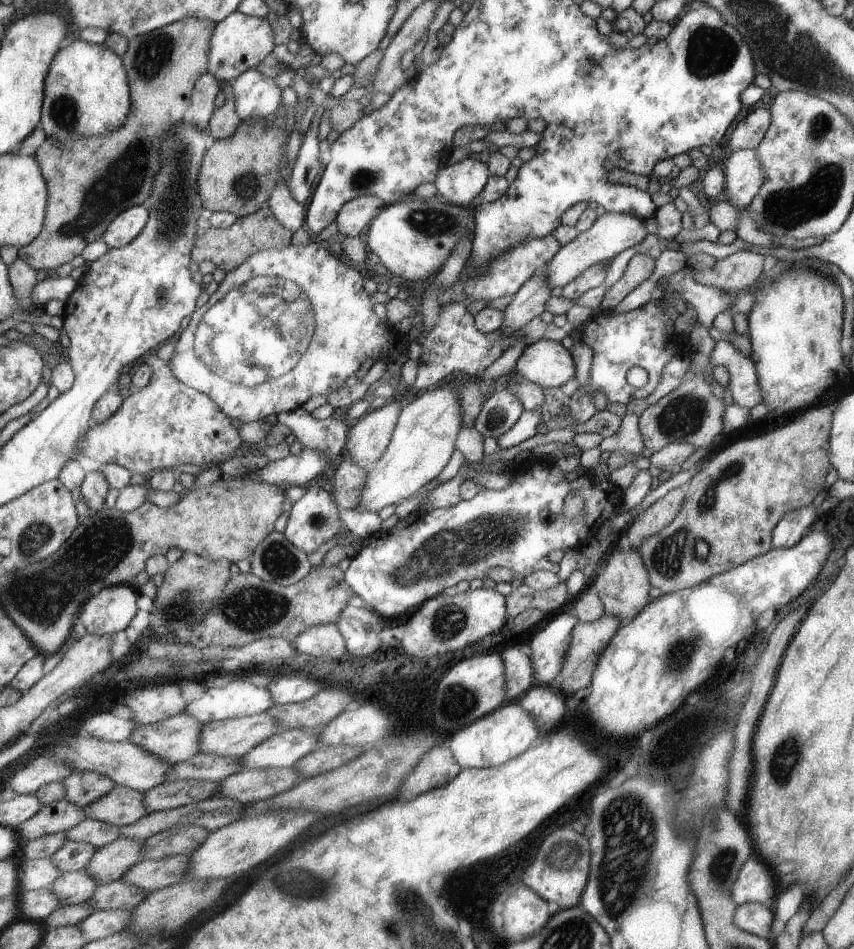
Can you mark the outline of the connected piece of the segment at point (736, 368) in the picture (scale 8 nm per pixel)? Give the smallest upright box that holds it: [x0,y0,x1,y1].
[710,340,762,409]

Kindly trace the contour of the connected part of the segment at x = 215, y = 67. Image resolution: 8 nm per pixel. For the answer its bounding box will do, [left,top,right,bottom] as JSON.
[210,10,276,81]

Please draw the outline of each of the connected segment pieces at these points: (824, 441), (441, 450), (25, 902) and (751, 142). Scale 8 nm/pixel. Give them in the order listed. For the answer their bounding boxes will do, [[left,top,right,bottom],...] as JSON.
[[638,405,835,594],[358,388,462,512],[21,889,60,921],[728,105,771,151]]

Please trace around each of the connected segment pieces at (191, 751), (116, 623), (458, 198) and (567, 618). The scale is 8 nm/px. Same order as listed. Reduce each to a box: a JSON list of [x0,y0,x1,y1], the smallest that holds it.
[[128,714,204,766],[78,584,140,637],[434,158,489,207],[526,612,578,685]]

